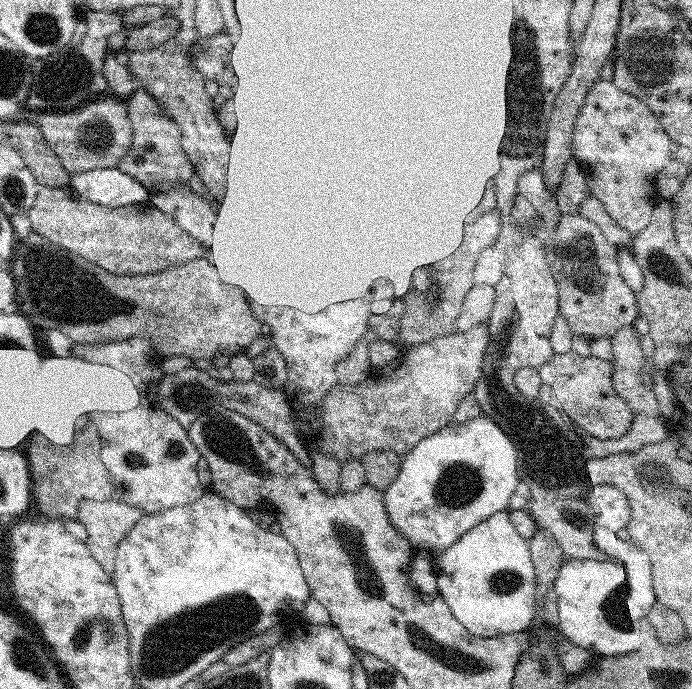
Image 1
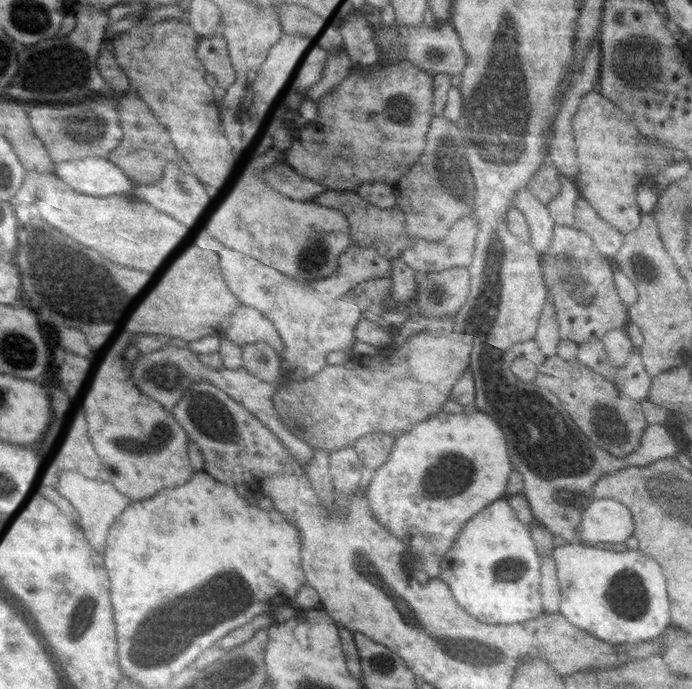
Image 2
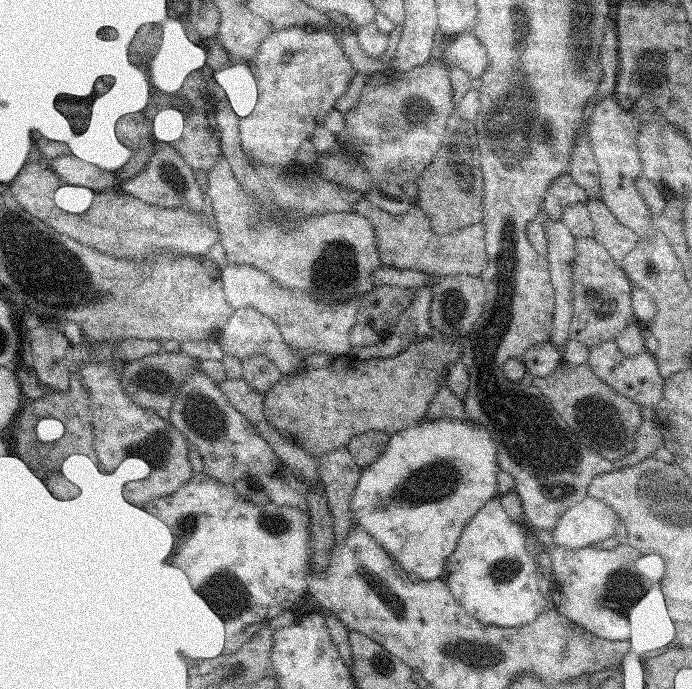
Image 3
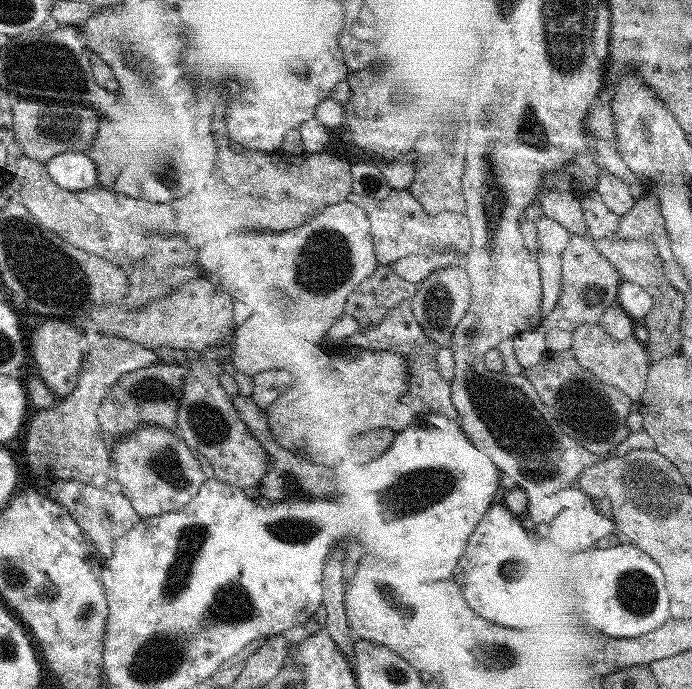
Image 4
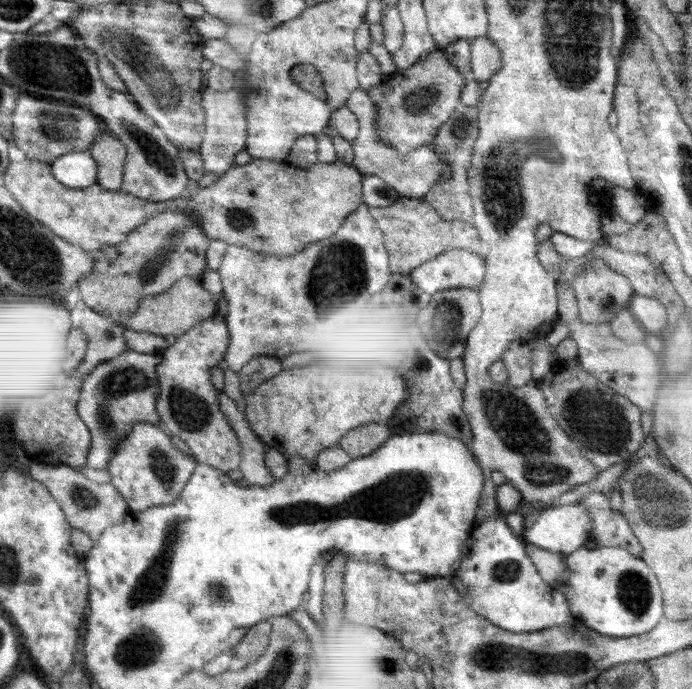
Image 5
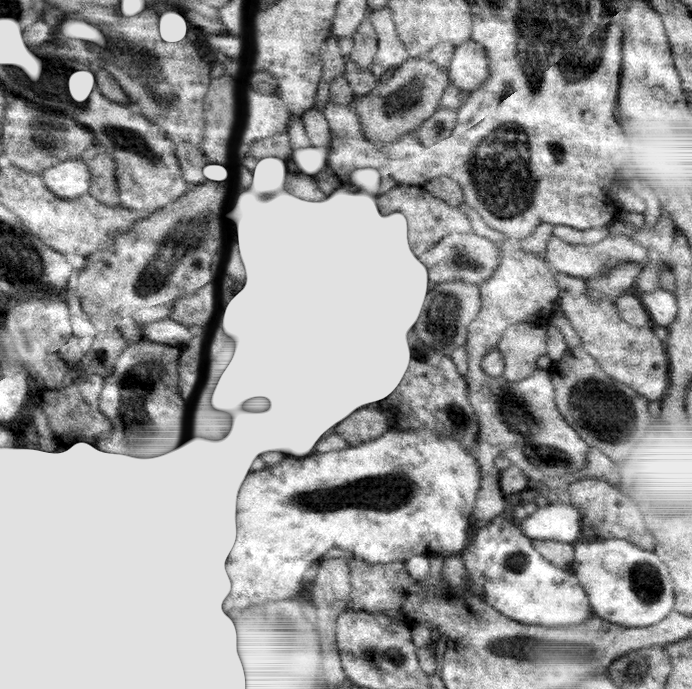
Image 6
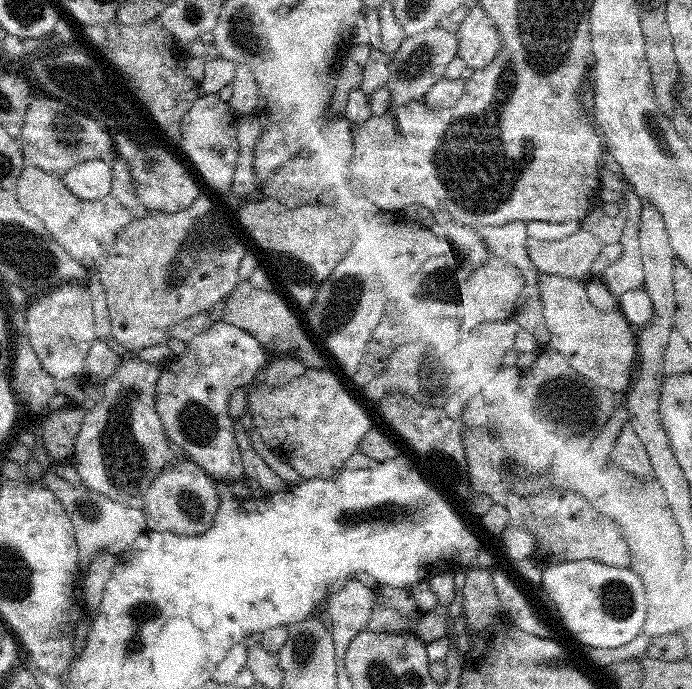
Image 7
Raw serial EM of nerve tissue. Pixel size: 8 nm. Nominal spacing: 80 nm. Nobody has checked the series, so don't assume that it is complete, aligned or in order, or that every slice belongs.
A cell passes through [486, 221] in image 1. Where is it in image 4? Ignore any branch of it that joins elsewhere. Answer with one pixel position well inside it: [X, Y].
[401, 228]

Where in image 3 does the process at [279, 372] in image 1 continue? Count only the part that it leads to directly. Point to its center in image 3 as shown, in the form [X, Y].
[258, 372]

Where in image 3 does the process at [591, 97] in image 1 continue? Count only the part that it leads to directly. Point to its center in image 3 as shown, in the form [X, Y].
[613, 134]

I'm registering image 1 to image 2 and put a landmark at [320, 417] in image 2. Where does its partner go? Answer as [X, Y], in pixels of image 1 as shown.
[324, 432]

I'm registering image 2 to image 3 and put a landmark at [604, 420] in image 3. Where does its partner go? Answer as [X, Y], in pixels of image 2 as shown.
[610, 420]

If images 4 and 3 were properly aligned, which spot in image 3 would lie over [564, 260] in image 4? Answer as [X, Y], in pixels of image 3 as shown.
[576, 271]

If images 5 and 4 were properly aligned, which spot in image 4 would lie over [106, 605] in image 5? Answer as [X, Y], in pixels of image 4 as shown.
[118, 616]

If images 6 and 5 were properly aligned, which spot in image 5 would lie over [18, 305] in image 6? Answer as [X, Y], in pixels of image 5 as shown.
[22, 295]

